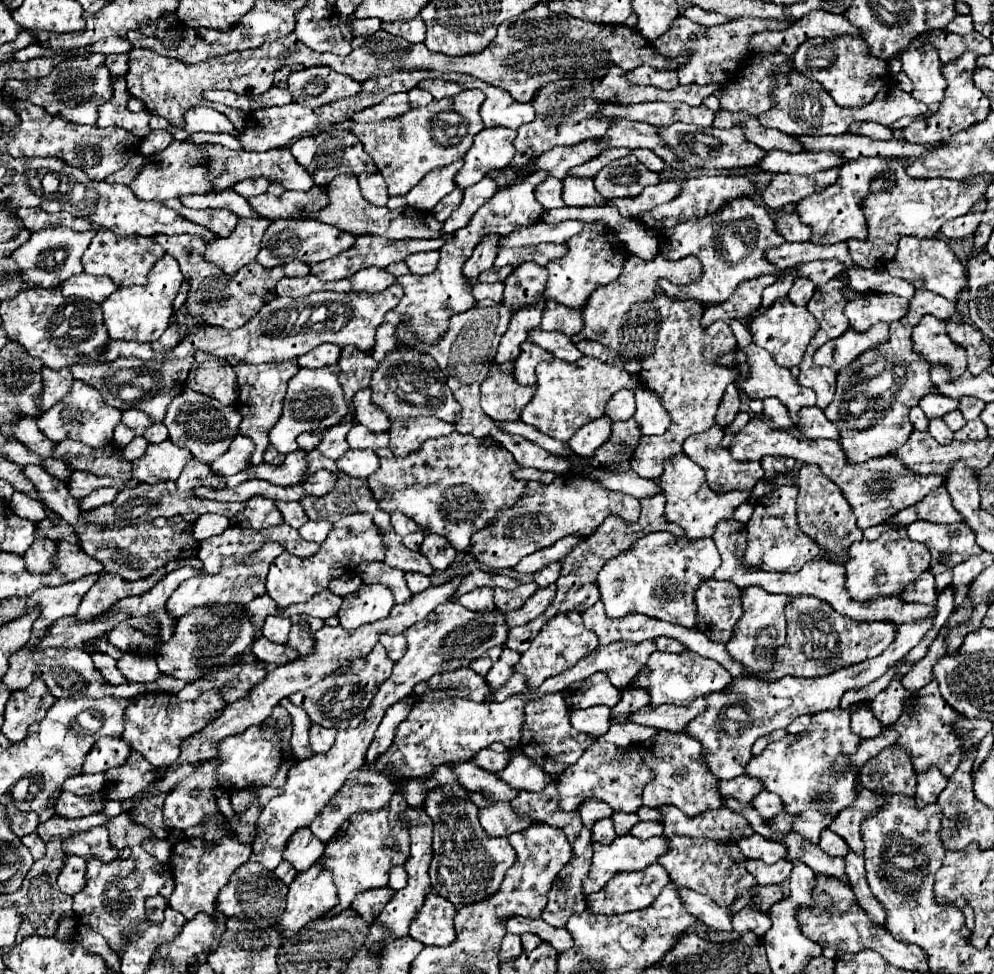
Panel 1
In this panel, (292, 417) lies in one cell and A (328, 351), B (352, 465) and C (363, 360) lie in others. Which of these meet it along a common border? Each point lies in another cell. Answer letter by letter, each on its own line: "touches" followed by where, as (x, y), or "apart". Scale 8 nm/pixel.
A: touches (318, 367)
B: apart
C: touches (341, 387)

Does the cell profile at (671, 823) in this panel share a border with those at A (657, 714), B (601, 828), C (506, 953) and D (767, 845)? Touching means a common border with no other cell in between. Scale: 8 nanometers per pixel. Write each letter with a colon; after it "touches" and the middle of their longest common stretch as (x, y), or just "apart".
A: apart
B: apart
C: apart
D: touches (744, 837)

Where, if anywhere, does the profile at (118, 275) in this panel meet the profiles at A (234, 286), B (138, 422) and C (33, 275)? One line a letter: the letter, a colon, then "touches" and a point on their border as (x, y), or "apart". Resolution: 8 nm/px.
A: touches (159, 244)
B: apart
C: touches (86, 249)

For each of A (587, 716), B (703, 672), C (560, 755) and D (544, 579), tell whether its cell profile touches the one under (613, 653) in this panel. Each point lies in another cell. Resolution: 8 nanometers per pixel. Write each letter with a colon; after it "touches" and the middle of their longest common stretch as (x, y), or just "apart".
A: apart
B: touches (641, 668)
C: touches (544, 693)
D: apart

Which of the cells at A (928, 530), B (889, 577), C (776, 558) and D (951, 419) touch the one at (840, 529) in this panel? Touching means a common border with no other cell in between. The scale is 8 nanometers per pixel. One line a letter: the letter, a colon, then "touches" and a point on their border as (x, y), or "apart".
A: apart
B: touches (853, 543)
C: touches (802, 529)
D: apart

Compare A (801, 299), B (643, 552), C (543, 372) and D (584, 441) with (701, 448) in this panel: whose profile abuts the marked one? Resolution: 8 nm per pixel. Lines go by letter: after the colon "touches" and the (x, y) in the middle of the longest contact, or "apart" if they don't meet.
A: apart
B: apart
C: apart
D: apart

